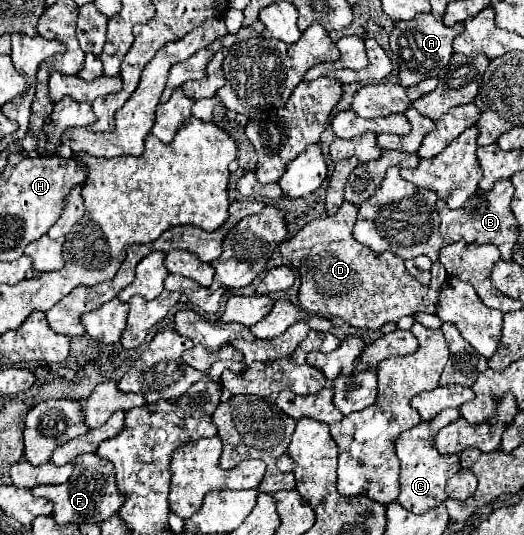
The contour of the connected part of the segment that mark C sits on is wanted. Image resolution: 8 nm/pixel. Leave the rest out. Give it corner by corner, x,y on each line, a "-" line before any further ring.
446,408
438,416
434,416
432,420
420,422
418,426
406,430
404,434
400,434
400,438
396,438
394,448
396,448
396,456
400,460
400,478
398,478
400,496
398,496
398,502
404,504
404,508
420,514
432,506
438,506
440,502
444,502
448,498
448,494
444,492
446,480
452,478
462,466
460,466
460,458
456,454
442,456
434,446
434,438
442,426
446,426
458,418
460,418
458,408

